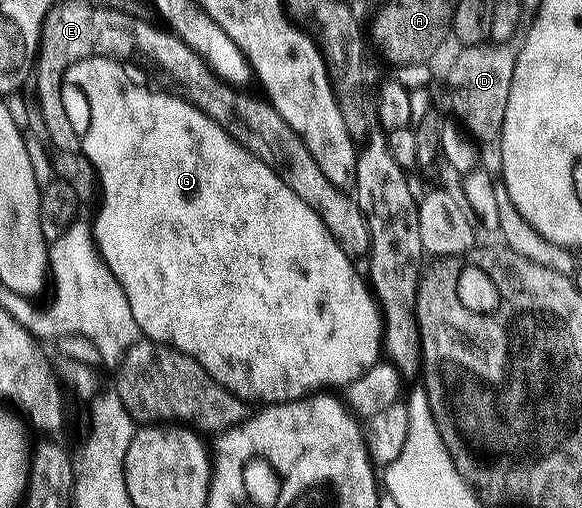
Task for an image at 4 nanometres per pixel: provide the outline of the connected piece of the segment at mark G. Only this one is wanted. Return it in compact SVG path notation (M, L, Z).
M109 55L85 57L69 65L66 82L80 87L87 102L87 132L84 130L81 135L81 151L99 178L100 191L99 212L93 222L94 247L103 266L121 285L140 332L154 343L175 347L196 359L213 381L232 391L238 399L264 399L262 402L267 405L289 403L324 389L335 389L331 387L346 388L347 384L380 362L384 329L381 308L368 280L355 272L352 256L331 236L318 213L309 209L309 205L305 205L305 201L301 201L301 197L297 197L281 177L277 177L264 159L244 147L230 131L210 119L194 103L178 94L166 95L163 91L150 91L131 83L126 69L119 63L122 62L118 58Z

